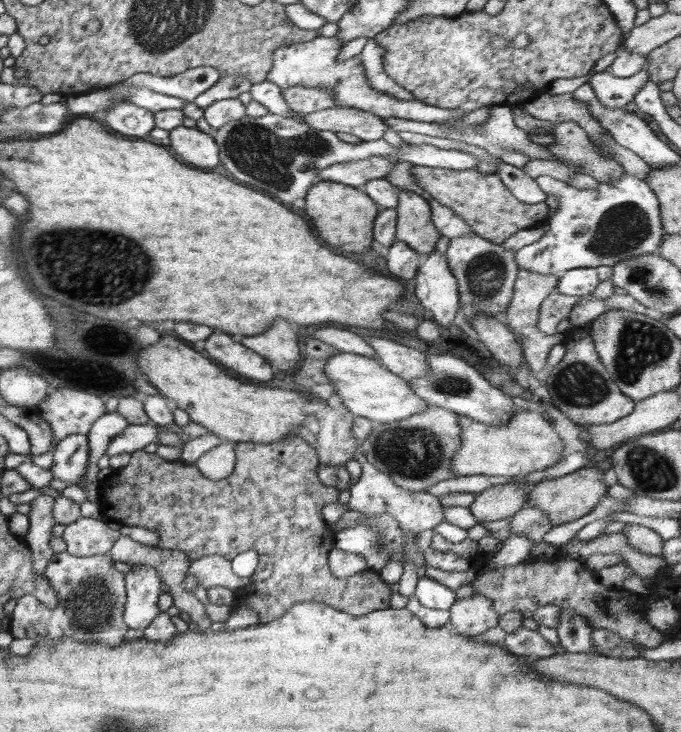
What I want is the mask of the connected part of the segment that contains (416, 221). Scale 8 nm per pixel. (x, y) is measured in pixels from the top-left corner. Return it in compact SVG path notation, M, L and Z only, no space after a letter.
M398 191L396 239L406 242L421 258L435 250L441 234L431 219L430 203L412 191Z

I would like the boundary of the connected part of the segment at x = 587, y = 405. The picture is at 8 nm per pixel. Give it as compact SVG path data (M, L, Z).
M589 326L576 327L560 337L566 346L563 359L552 367L546 387L551 403L577 425L612 424L632 412L636 401L622 394L600 362Z

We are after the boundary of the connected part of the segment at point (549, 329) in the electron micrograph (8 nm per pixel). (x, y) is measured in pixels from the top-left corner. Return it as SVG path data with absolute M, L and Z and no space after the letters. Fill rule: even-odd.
M557 290L548 295L540 305L537 328L546 336L558 335L558 324L570 317L578 297L560 294Z

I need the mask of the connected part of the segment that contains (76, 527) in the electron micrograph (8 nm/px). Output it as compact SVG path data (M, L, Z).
M80 517L67 524L62 534L66 543L66 552L72 556L96 556L107 554L120 538L107 520Z

